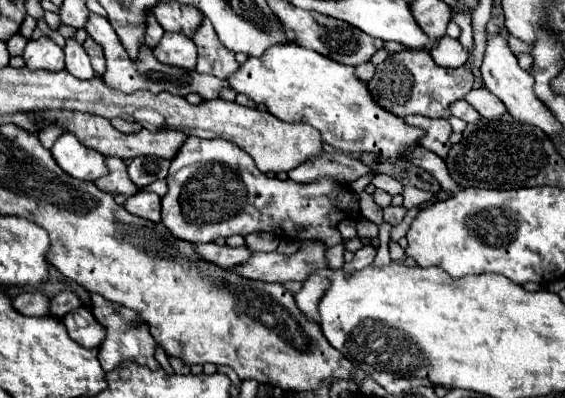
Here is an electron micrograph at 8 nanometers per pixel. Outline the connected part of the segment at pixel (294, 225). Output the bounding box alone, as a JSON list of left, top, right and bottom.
[162,137,360,247]

